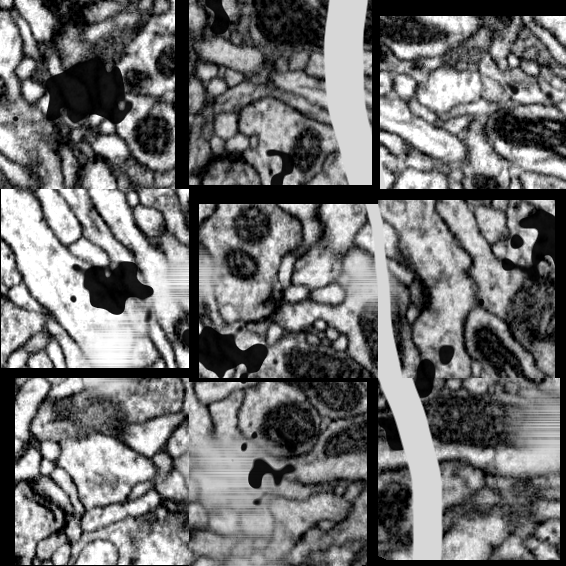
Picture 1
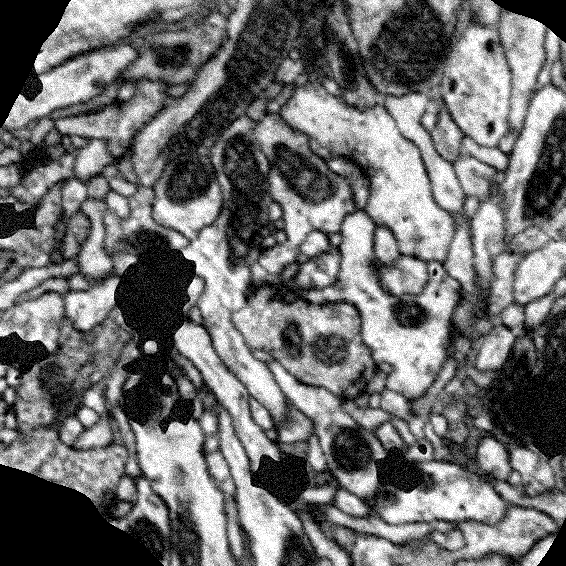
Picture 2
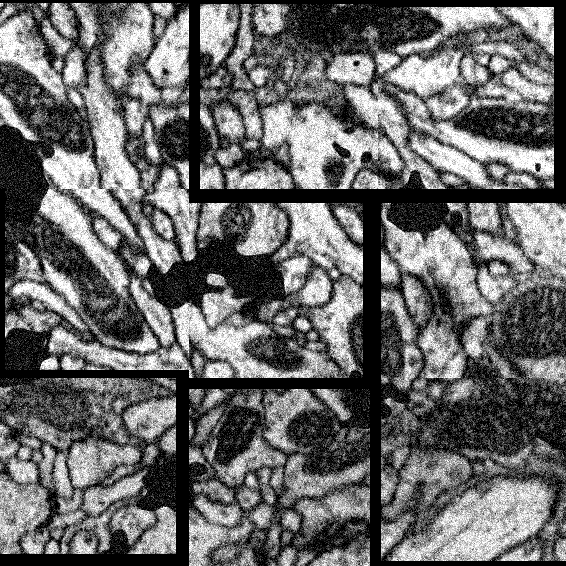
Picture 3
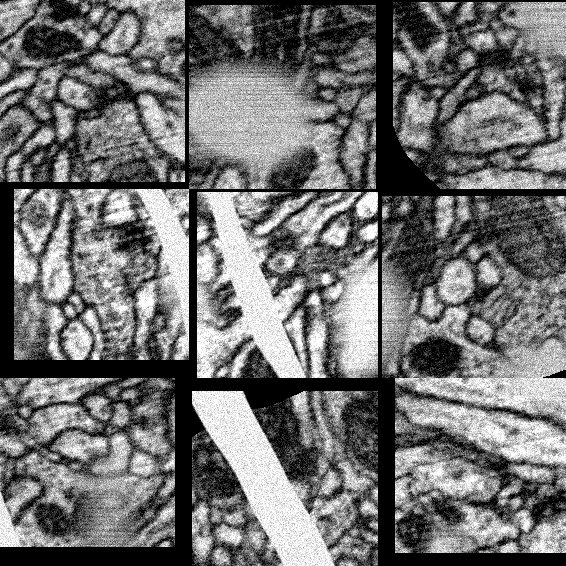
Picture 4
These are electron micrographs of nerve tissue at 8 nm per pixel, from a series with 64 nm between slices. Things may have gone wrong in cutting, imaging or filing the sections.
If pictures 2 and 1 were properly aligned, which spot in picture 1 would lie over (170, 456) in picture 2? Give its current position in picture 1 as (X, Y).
(55, 277)

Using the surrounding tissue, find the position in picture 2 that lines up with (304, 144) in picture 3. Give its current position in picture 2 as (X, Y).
(406, 352)

